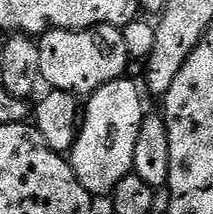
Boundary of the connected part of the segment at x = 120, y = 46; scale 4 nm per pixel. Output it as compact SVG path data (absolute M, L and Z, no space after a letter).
M99 24L96 31L77 28L51 28L42 33L38 40L40 52L40 77L50 83L56 92L73 92L79 98L89 97L90 93L100 90L113 80L127 75L126 64L131 63L128 46L117 28Z

